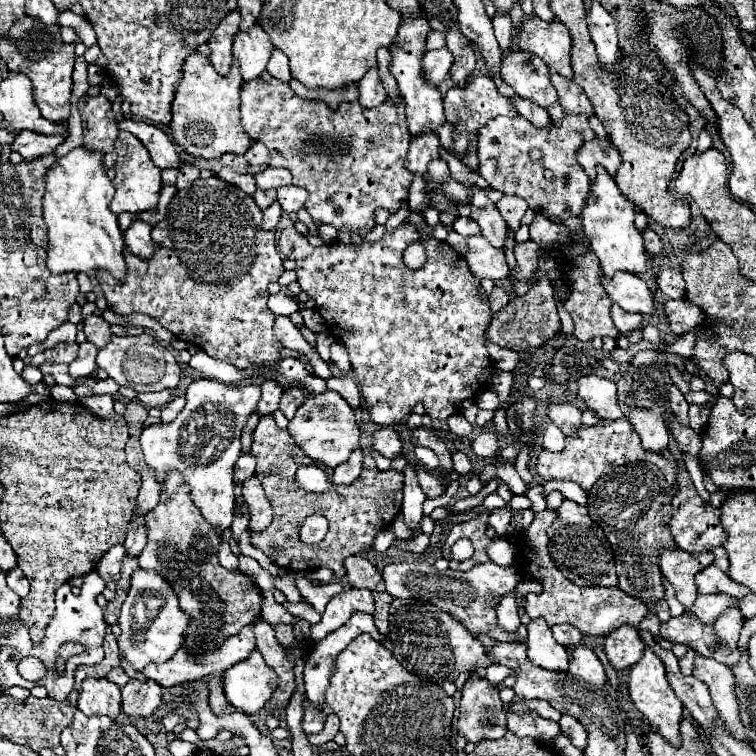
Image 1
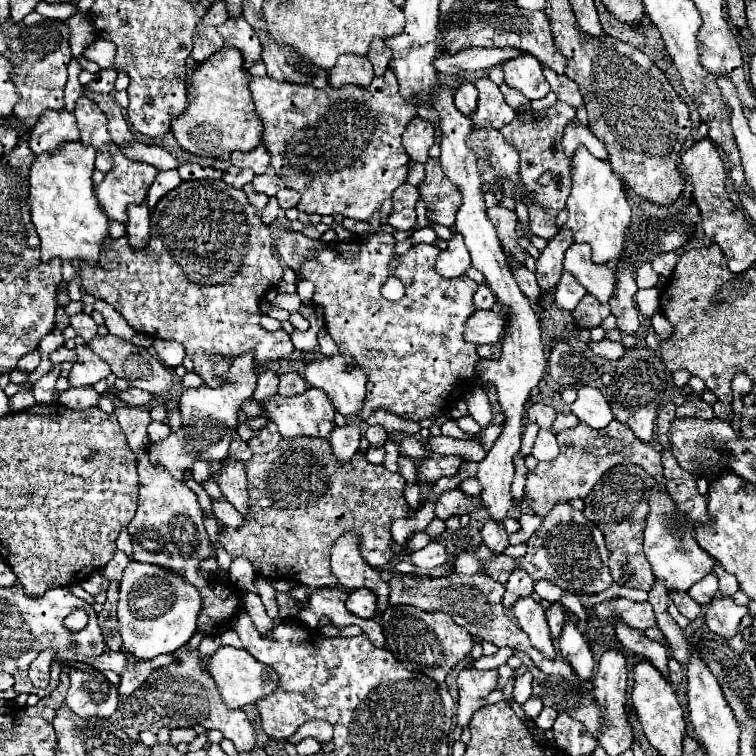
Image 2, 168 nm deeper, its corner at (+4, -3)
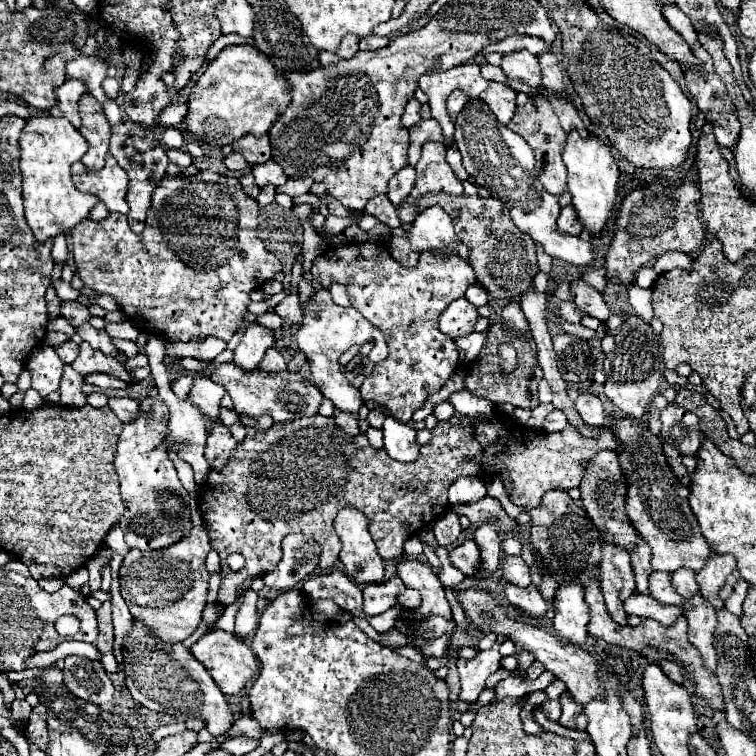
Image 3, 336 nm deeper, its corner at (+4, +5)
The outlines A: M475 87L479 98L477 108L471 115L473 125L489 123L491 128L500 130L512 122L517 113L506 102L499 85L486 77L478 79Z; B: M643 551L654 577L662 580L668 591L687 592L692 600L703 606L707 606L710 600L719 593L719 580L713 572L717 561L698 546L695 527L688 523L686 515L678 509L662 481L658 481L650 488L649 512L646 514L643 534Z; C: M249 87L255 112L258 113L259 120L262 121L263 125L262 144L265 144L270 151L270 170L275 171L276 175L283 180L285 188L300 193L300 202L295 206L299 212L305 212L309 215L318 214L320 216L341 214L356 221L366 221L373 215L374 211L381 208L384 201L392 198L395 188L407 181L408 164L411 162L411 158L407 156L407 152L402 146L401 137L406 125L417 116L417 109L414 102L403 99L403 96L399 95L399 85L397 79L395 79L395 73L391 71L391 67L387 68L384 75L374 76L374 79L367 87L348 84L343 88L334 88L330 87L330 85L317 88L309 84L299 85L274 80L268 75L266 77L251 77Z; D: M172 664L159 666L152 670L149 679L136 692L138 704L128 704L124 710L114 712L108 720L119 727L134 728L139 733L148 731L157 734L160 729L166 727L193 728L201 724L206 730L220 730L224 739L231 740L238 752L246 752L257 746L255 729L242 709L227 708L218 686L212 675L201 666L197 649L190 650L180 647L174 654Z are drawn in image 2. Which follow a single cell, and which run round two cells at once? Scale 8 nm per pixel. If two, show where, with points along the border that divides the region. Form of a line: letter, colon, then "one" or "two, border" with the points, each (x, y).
A: one
B: two, border (713, 572), (704, 575), (687, 591)
C: one
D: one

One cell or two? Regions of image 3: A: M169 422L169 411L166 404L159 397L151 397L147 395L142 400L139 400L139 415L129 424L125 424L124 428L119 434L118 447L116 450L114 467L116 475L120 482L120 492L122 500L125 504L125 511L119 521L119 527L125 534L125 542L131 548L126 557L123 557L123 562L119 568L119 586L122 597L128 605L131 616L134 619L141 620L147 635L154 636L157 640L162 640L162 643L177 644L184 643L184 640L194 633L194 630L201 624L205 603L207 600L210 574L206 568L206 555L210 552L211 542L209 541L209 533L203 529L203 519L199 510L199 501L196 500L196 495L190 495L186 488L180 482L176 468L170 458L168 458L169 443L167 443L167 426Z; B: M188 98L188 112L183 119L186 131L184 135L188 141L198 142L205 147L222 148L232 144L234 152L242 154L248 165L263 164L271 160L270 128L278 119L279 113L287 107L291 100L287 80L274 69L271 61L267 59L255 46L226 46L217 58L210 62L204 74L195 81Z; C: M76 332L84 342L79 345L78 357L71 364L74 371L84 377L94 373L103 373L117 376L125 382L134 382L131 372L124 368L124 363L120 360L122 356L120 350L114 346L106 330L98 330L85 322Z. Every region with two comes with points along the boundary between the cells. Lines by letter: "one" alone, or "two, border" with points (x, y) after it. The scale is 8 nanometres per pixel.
A: two, border (191, 495), (189, 506), (192, 526), (184, 538), (159, 549), (131, 549)
B: two, border (268, 133), (266, 132), (258, 136), (246, 134), (239, 137), (232, 144)
C: two, border (84, 341), (102, 351), (119, 360)

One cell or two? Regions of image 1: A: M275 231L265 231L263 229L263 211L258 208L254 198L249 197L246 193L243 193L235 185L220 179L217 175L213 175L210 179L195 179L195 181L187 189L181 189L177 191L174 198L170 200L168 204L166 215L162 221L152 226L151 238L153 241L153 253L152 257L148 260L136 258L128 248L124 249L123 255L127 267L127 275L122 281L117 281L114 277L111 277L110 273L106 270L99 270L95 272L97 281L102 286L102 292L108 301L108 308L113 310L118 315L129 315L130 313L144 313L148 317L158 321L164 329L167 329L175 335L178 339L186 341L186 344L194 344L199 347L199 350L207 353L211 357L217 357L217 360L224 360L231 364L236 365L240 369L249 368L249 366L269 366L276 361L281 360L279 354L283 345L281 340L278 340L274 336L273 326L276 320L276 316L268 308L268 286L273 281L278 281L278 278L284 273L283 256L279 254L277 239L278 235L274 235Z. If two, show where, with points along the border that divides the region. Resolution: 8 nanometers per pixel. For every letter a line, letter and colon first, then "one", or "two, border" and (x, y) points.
A: one

